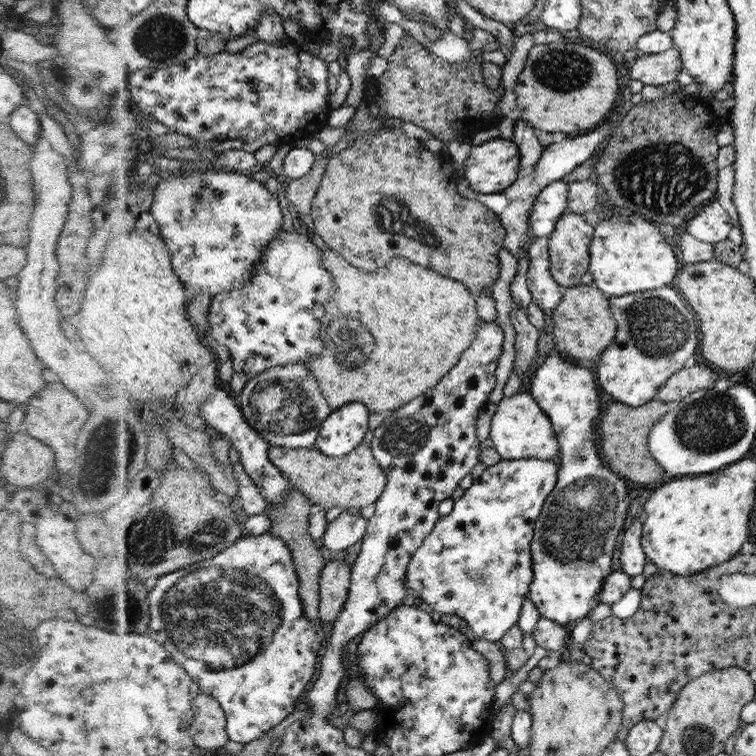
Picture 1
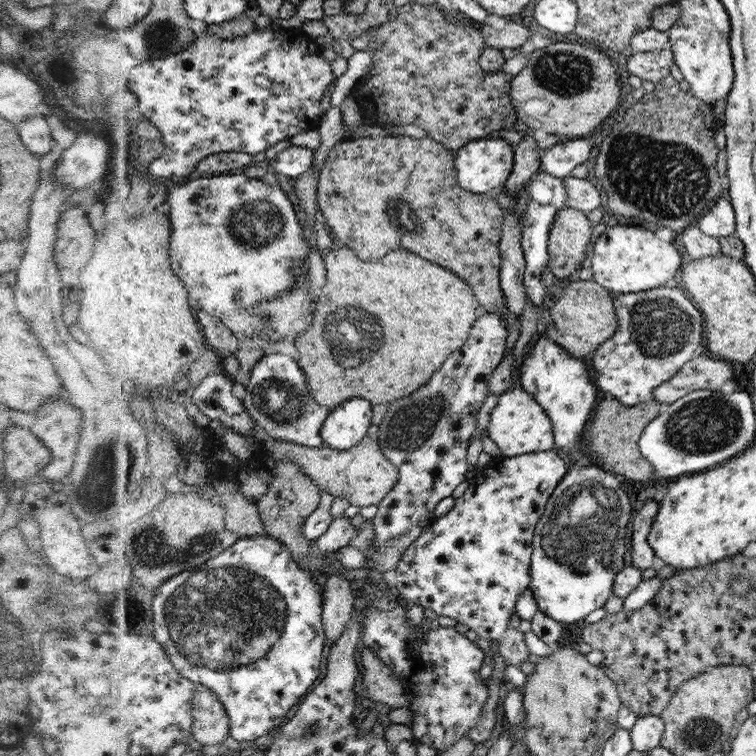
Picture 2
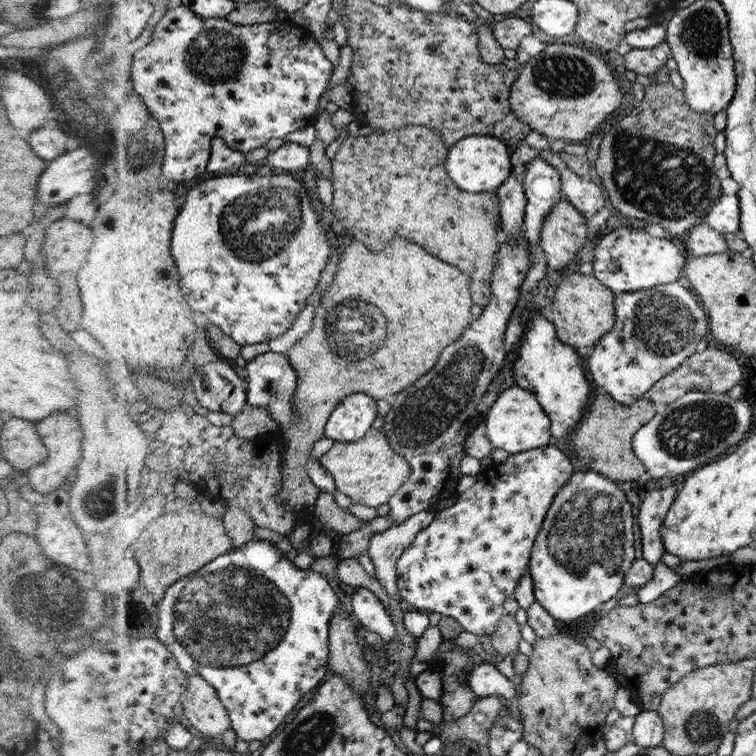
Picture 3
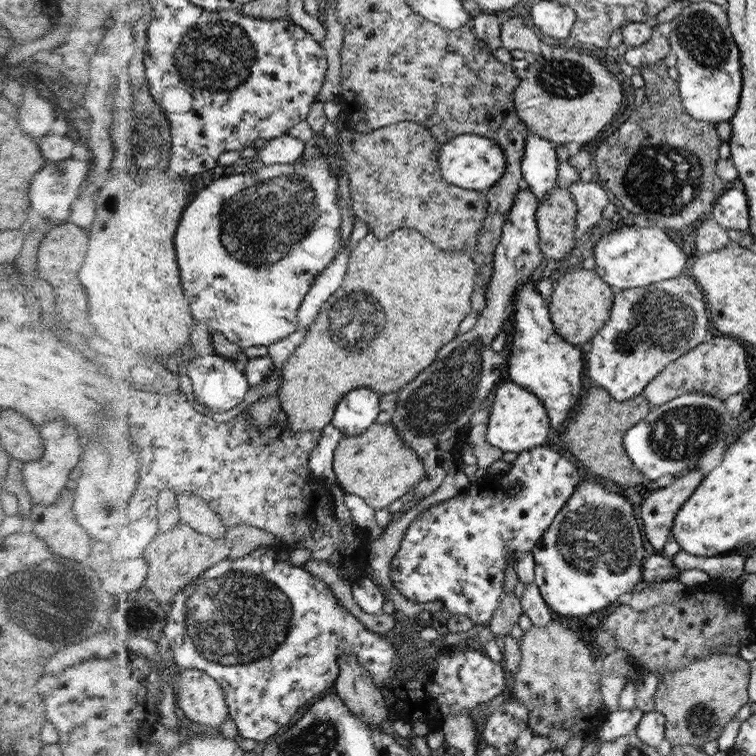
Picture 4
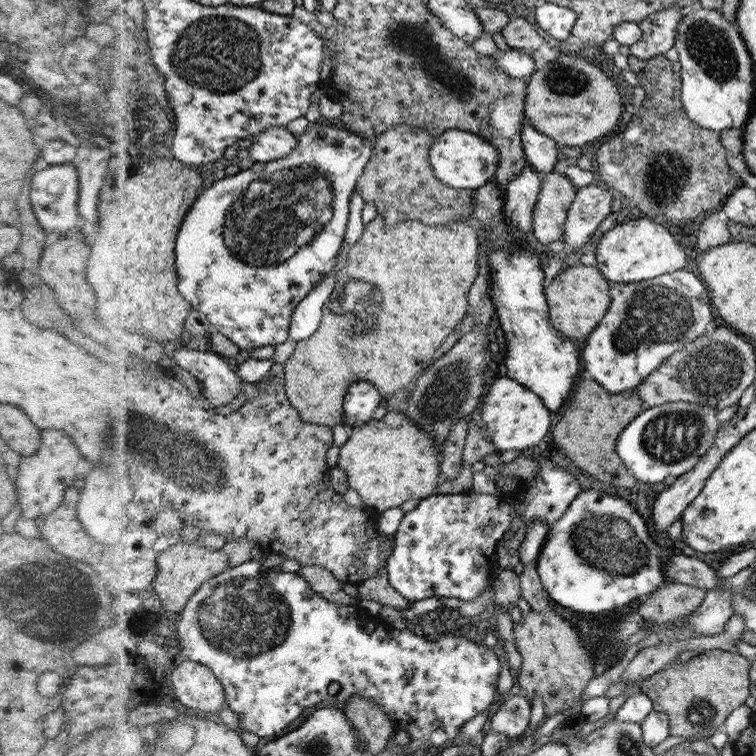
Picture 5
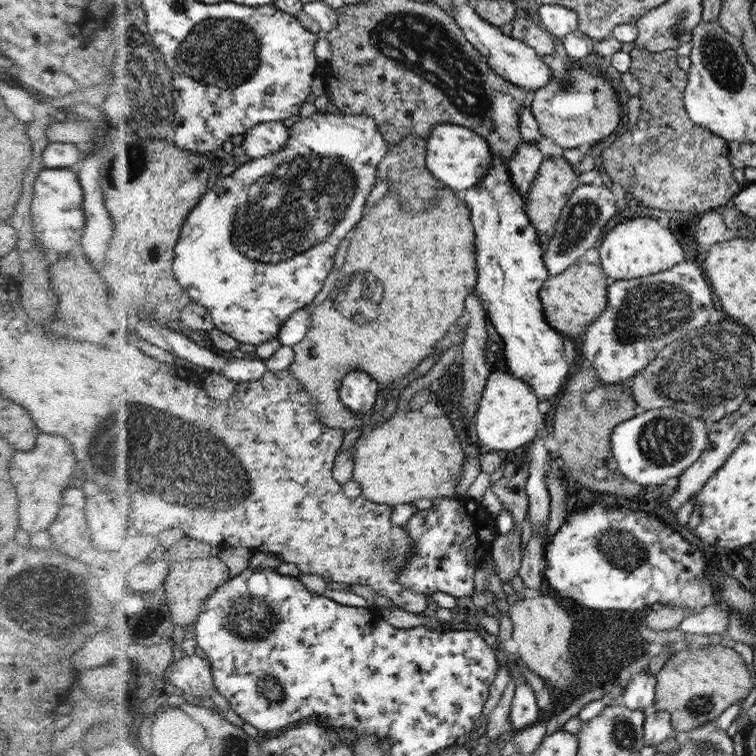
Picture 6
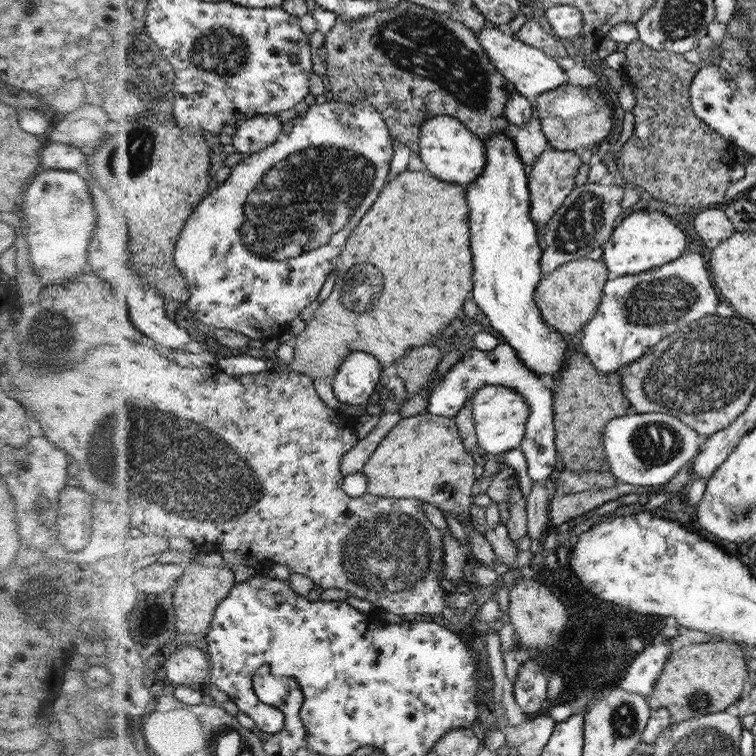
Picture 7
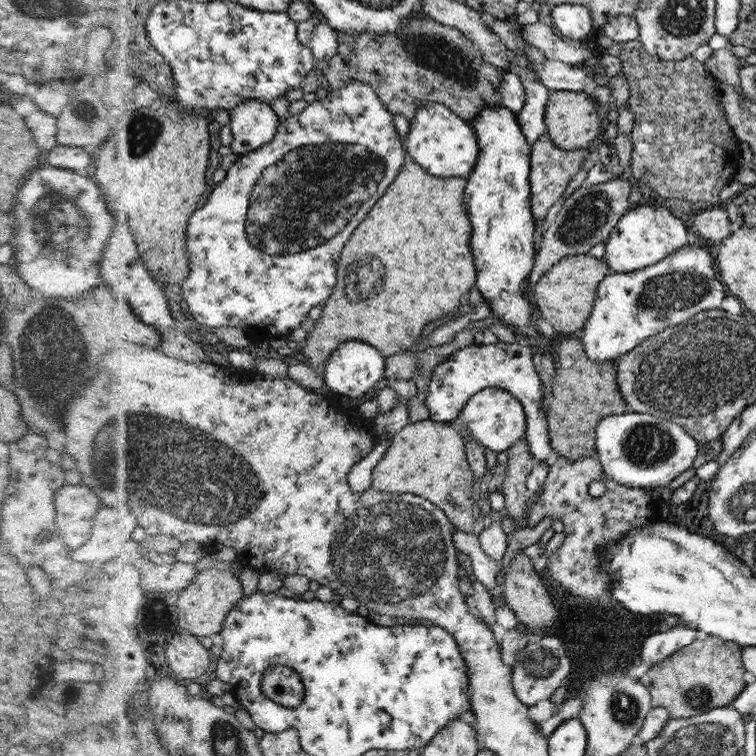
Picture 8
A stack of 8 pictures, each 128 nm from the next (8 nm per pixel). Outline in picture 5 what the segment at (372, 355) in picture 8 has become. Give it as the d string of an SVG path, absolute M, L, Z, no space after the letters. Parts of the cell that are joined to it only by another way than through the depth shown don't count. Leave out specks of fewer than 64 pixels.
M357 382L348 391L346 411L350 427L364 426L380 404L379 389L372 382Z

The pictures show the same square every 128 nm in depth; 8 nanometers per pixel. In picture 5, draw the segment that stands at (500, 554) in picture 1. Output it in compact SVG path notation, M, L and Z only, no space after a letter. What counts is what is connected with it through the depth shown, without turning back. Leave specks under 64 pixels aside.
M534 452L531 457L533 457L536 462L538 462L538 471L533 480L525 481L525 485L523 486L523 492L525 495L520 498L521 503L515 508L512 503L508 502L508 499L504 498L504 494L497 490L495 494L482 494L476 493L474 491L462 492L458 494L436 494L430 495L425 499L421 499L418 505L413 509L410 510L405 514L405 517L402 518L400 521L399 527L394 534L394 543L395 546L390 554L390 557L387 558L386 562L386 570L388 572L388 581L390 585L394 587L394 589L403 597L406 598L410 602L416 601L424 601L426 599L430 599L434 596L443 598L457 598L462 601L472 601L475 597L478 597L484 593L486 589L488 589L488 579L495 579L496 572L497 572L497 556L495 555L496 547L500 541L503 540L503 536L512 526L514 517L515 517L515 510L517 510L517 514L523 518L523 521L528 525L533 522L533 520L543 520L546 524L554 525L556 521L559 520L560 517L563 516L564 513L567 512L567 509L570 508L570 504L572 501L575 500L576 497L579 496L579 493L585 489L586 486L580 485L580 482L576 479L576 476L572 475L566 469L563 469L560 466L557 466L556 463L550 461L549 458L544 458L542 453L538 454L538 452Z

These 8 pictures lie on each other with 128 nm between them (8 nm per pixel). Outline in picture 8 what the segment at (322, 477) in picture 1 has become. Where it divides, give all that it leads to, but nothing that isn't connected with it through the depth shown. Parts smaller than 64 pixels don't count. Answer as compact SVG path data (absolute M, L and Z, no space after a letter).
M428 418L417 423L408 423L398 432L390 435L391 441L381 461L373 468L371 486L380 492L410 492L416 496L429 499L439 507L461 531L472 533L472 482L474 475L466 462L464 440L462 436L445 422Z

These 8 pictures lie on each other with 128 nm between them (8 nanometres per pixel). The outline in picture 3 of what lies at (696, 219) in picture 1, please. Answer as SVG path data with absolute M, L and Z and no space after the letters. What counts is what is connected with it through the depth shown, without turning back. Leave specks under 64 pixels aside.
M724 195L719 198L719 201L712 207L711 213L705 215L705 223L712 228L712 230L726 235L729 233L737 233L740 230L740 205L737 195Z

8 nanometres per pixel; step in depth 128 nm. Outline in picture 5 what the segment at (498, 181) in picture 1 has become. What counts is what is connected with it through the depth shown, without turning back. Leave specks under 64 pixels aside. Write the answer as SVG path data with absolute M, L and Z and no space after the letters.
M448 130L435 137L430 162L435 174L448 186L472 191L487 185L498 175L499 152L487 139L471 131Z

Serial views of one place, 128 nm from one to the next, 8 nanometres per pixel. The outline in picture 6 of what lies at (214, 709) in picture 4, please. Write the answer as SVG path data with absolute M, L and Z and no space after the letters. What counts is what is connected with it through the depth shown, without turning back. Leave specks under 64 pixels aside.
M198 652L172 663L169 675L171 682L188 695L203 697L217 690L213 664Z

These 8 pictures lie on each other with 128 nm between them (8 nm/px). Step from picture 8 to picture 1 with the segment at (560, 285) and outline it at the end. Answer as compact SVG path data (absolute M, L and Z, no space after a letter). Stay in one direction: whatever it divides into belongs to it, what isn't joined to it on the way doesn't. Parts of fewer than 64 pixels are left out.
M584 284L563 288L562 297L563 300L548 317L549 333L559 354L568 362L576 365L590 363L590 360L598 359L618 336L610 298L599 287Z

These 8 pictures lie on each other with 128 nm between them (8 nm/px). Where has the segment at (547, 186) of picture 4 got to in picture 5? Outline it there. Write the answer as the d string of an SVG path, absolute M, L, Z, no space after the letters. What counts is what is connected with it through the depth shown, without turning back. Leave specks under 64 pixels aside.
M528 124L524 126L522 141L530 167L536 168L541 176L554 169L560 148L555 140L537 132Z

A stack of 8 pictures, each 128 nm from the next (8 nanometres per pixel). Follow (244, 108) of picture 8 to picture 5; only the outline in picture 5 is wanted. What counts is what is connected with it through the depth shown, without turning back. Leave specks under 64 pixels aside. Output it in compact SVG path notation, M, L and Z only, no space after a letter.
M274 127L252 140L251 157L258 163L290 157L299 145L299 136L294 135L288 127Z

